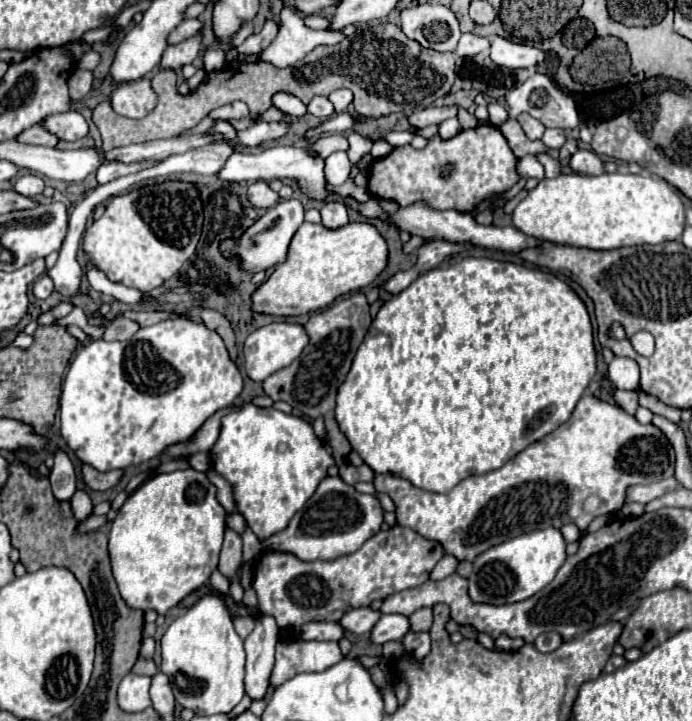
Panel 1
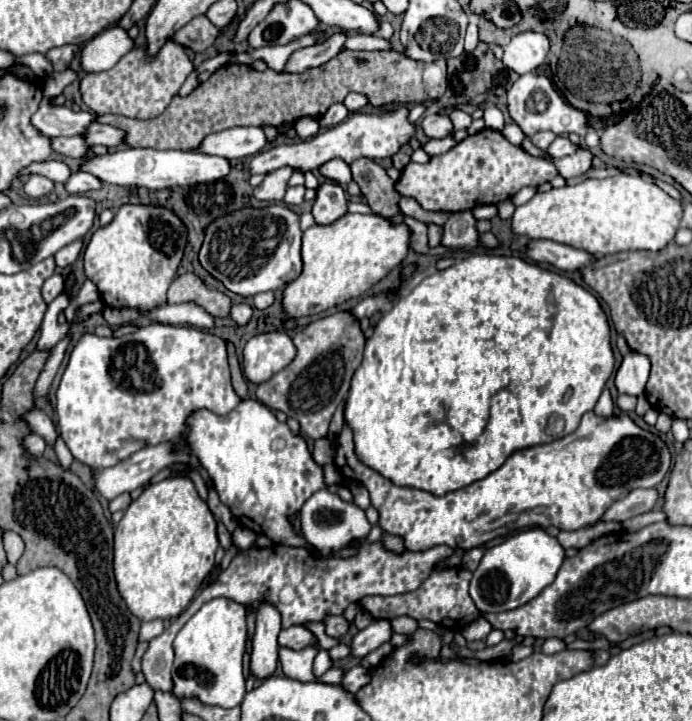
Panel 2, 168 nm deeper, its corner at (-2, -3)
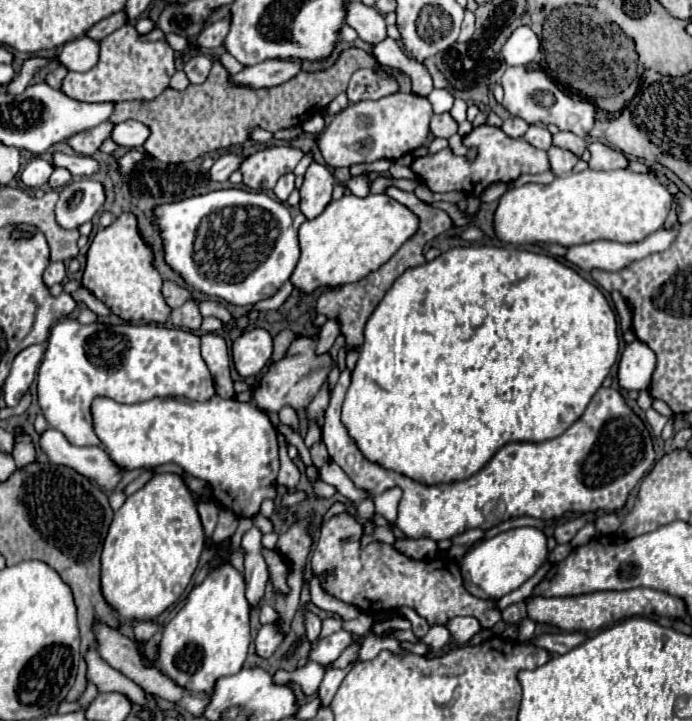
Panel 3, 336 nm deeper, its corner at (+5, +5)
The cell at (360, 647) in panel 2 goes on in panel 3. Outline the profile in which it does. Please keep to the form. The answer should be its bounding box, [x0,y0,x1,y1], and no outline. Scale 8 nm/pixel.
[310,629,354,665]

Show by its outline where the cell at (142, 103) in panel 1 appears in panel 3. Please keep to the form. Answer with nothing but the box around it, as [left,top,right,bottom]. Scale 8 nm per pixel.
[62,23,176,103]

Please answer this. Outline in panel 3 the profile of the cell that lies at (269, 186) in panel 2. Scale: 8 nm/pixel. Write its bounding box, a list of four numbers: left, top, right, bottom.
[242,145,304,191]

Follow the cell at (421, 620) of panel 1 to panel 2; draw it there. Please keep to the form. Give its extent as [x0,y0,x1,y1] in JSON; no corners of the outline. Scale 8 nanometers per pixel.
[391,617,417,635]

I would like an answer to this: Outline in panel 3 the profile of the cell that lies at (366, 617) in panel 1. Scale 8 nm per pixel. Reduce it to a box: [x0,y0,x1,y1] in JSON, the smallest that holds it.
[304,613,322,643]

